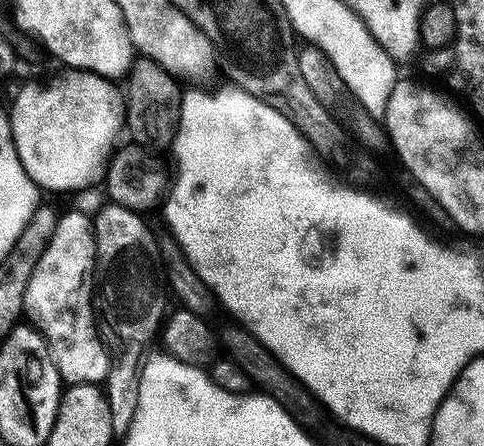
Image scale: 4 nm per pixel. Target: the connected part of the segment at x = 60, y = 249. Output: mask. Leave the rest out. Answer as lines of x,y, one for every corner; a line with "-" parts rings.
67,211
58,216
55,228
47,237
47,243
39,257
35,259
35,268
25,285
23,297
23,315
26,322
34,327
47,342
47,352
64,384
93,383
102,384
109,373
111,358
107,355
99,332
95,329
95,320
89,306
89,272
95,258
95,232
93,219
83,211

